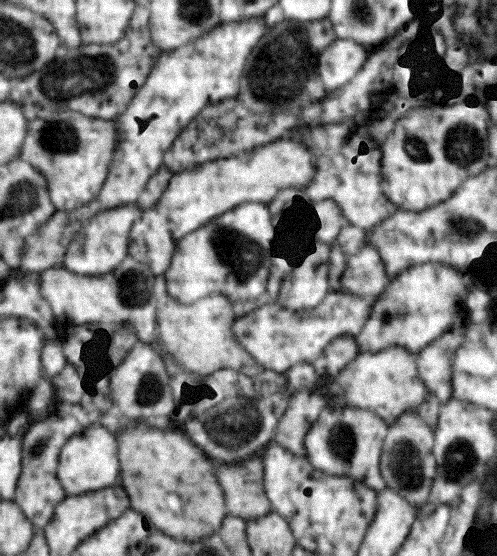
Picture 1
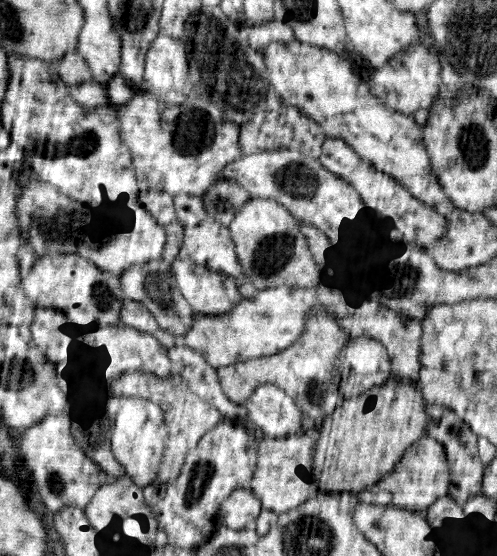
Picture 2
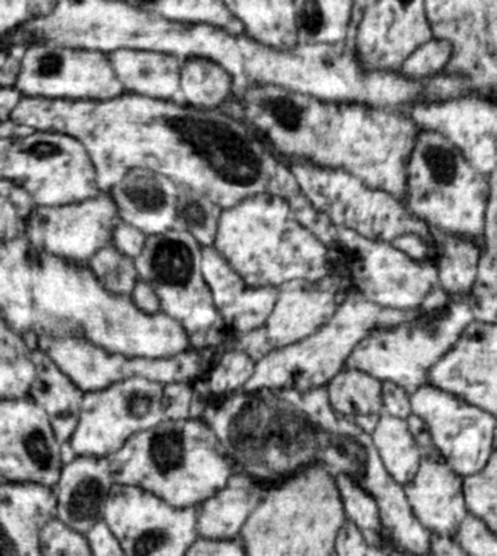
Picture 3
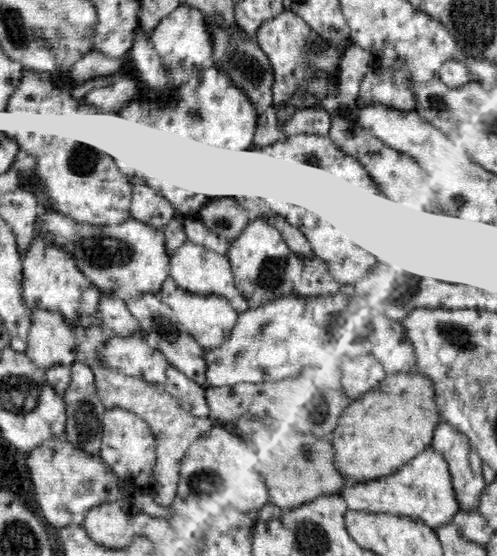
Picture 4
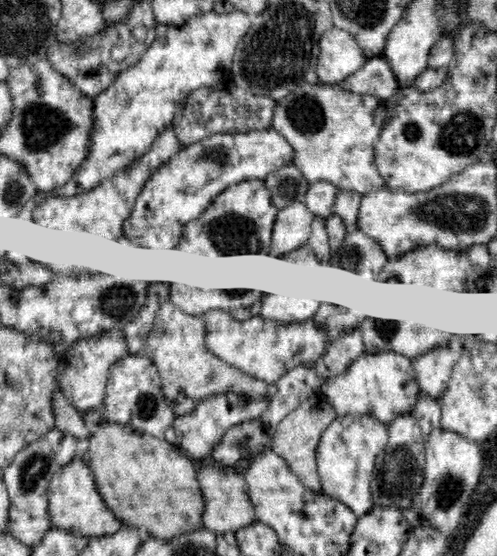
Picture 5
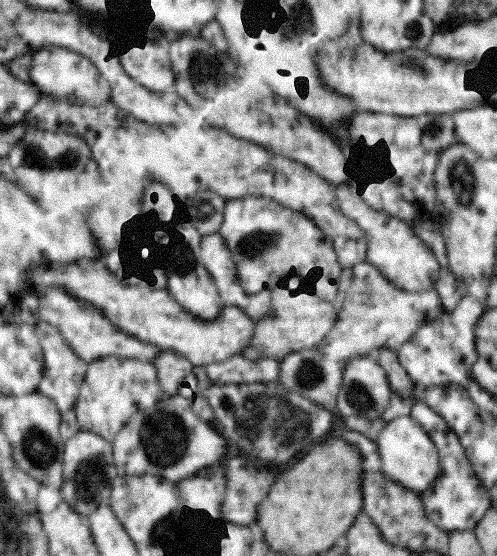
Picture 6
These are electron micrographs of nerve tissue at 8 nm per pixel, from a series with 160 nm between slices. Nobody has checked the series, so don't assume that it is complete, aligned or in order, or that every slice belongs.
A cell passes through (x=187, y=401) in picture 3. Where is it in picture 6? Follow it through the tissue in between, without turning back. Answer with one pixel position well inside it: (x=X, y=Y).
(x=173, y=368)

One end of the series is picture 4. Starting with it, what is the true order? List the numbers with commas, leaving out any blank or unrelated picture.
4, 2, 5, 1, 6, 3

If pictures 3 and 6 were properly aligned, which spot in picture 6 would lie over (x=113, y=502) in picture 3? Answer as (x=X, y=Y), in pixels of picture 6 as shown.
(x=116, y=495)

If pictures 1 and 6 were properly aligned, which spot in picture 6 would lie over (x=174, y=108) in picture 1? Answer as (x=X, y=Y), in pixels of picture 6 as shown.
(x=327, y=104)

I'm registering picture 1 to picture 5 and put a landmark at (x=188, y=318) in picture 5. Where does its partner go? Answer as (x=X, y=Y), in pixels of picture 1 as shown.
(x=191, y=303)

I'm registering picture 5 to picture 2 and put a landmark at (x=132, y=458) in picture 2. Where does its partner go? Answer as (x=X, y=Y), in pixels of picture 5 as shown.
(x=359, y=481)

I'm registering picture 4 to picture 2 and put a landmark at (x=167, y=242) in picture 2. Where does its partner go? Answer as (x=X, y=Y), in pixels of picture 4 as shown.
(x=158, y=264)

